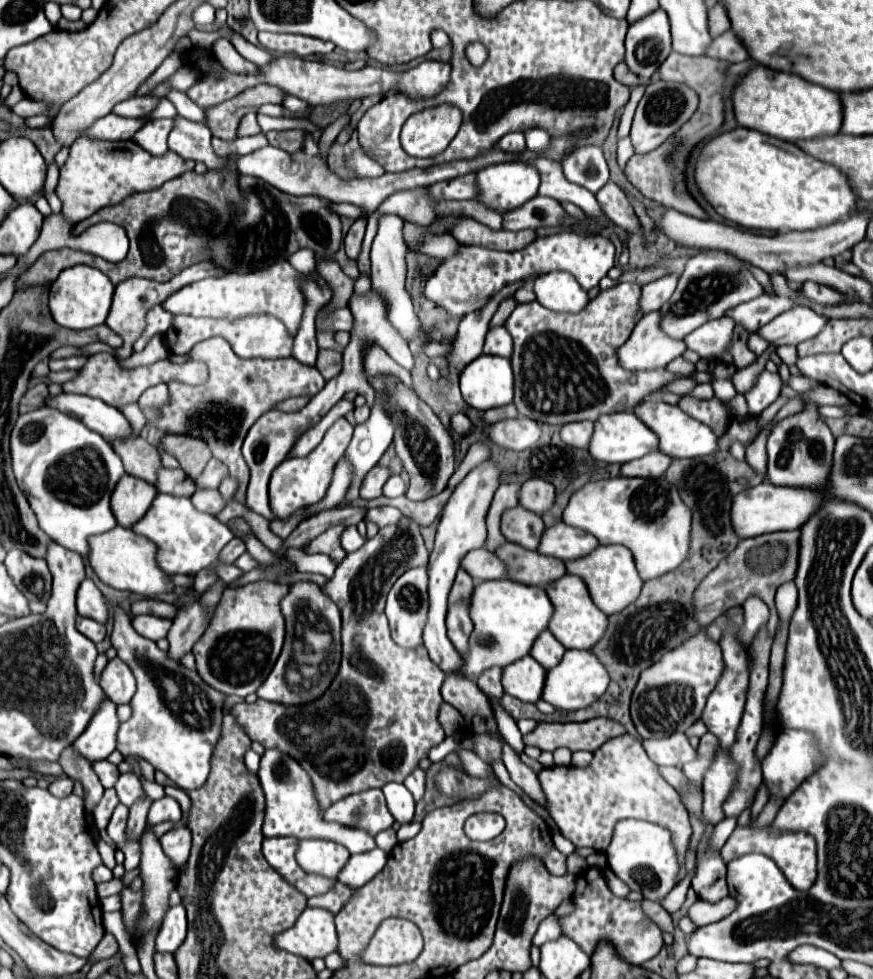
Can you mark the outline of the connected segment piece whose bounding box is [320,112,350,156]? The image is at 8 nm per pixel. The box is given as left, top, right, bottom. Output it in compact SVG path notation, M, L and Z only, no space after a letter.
M346 112L346 114L342 114L336 122L332 122L332 124L322 132L322 142L320 142L320 152L322 152L322 156L326 156L328 144L330 144L332 140L336 140L336 136L340 134L340 130L342 130L348 122L350 122L350 114Z

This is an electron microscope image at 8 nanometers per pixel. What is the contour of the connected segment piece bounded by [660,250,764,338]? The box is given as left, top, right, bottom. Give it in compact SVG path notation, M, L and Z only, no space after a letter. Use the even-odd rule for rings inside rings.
M700 250L700 254L696 254L694 258L688 260L686 270L680 276L678 288L672 294L672 298L660 308L662 328L672 338L684 338L692 330L696 330L700 324L714 320L714 318L722 318L728 308L748 302L748 300L760 296L762 292L764 292L764 288L752 276L748 262L736 260L734 256L728 256L726 252Z

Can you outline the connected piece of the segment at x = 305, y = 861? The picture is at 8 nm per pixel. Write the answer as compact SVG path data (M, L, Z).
M300 840L296 860L302 866L304 872L320 874L326 878L336 880L340 874L340 868L348 862L350 852L334 842L328 840Z

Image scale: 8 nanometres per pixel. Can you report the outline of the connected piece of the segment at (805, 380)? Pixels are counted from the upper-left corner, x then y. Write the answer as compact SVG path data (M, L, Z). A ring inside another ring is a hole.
M790 375L788 385L800 396L806 391L814 389L810 386L810 378L799 375Z

